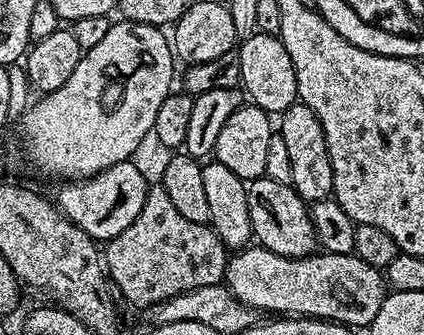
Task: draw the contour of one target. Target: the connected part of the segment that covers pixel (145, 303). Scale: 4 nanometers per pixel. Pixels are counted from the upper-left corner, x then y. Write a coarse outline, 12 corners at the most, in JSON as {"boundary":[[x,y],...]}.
{"boundary":[[160,185],[104,247],[113,286],[148,309],[222,283],[228,248]]}

